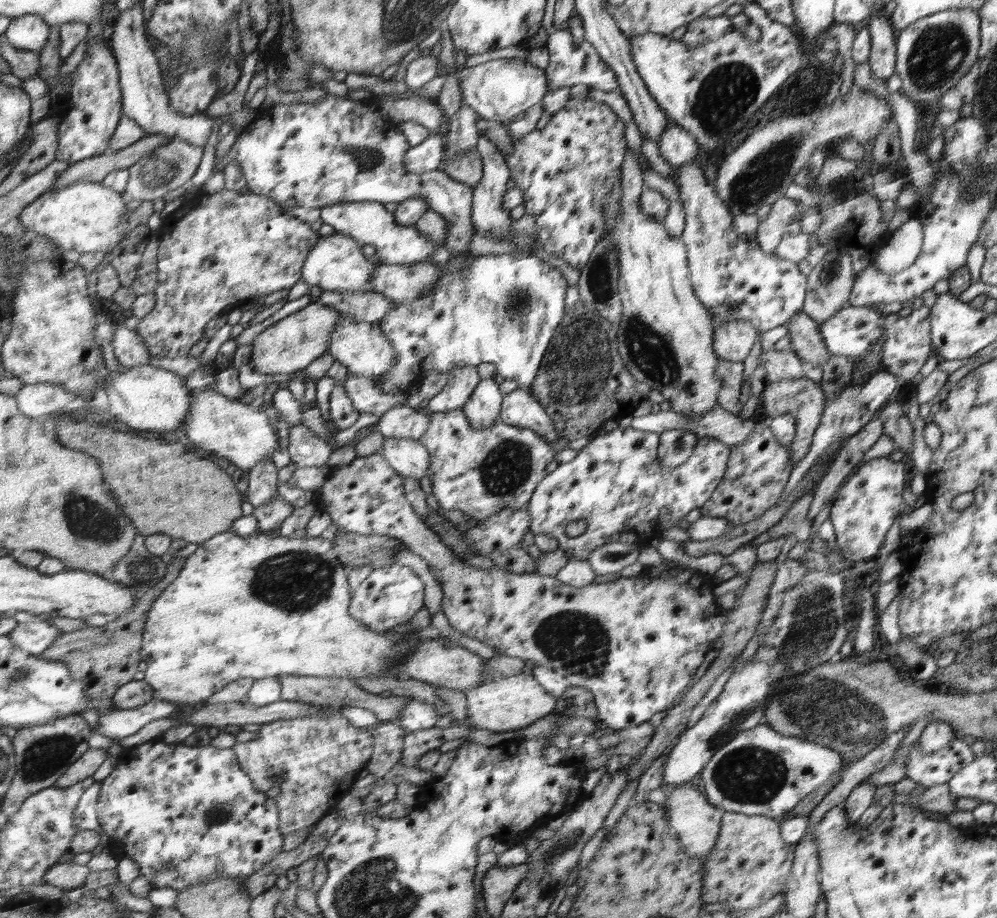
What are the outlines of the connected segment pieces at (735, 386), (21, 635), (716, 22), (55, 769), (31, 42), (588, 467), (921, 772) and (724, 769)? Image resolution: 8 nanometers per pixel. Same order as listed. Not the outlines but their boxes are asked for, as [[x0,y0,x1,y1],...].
[[718,357,744,415],[9,619,64,655],[681,14,732,48],[2,715,94,818],[6,14,53,53],[529,427,732,560],[906,736,974,787],[701,724,850,818]]

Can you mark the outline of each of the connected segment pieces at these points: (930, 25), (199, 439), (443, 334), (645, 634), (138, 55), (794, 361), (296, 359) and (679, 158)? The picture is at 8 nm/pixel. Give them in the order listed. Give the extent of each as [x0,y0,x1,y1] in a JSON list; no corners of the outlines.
[[895,8,981,107],[182,390,279,471],[376,253,566,393],[314,453,727,729],[109,3,216,146],[758,350,807,382],[250,302,339,374],[657,119,700,168]]

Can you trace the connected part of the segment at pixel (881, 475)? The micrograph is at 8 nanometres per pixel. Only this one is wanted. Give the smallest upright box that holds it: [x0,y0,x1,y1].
[830,458,906,562]

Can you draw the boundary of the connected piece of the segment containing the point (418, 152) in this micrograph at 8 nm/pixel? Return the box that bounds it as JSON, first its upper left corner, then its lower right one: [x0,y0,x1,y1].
[406,134,443,174]

